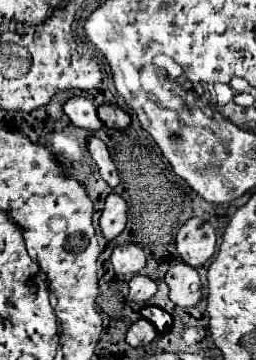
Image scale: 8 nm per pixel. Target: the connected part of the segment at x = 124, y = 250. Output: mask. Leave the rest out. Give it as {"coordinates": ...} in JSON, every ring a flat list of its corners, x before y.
{"coordinates":[[126,243,126,245,120,245,120,247,114,249,110,261,114,265,114,273,116,275,132,277,132,275,138,275,144,269,146,255,138,245]]}

